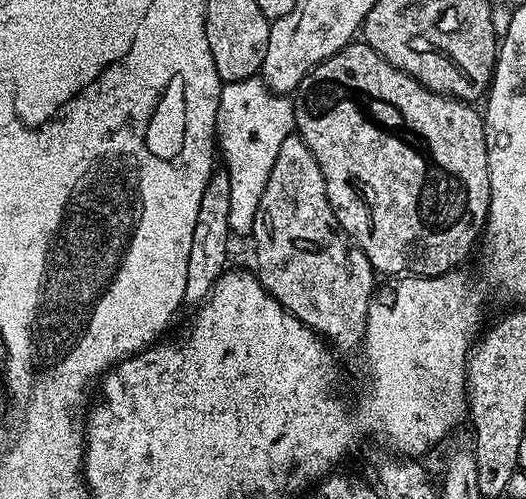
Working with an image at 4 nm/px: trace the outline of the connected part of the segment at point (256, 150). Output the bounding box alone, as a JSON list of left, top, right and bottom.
[214,76,295,237]

